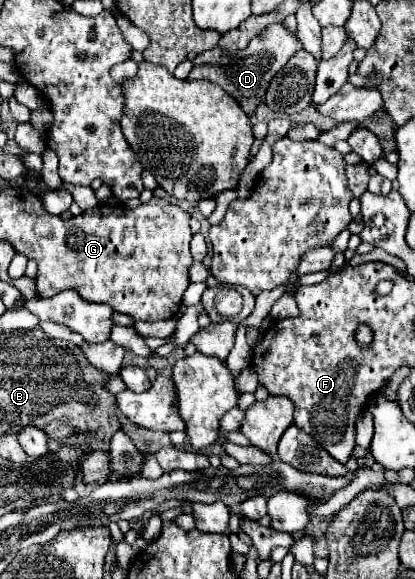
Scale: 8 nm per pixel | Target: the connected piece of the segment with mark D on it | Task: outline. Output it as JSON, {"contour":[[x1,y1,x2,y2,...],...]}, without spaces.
{"contour":[[275,24,275,26,269,26,267,30,263,30,263,34,255,36,245,50,239,50,227,66,225,64,199,64,189,74,189,80,203,78,203,80,219,84,225,92,229,92,237,100,237,104,243,108,243,112,251,118,251,116,255,116,257,106,265,102,265,94,267,94,269,84,275,78,275,74,299,50,297,44,299,44,299,40,283,24]]}

